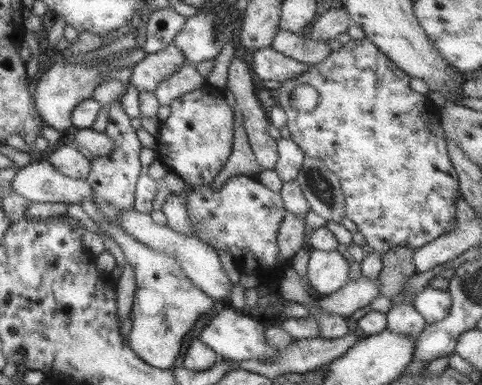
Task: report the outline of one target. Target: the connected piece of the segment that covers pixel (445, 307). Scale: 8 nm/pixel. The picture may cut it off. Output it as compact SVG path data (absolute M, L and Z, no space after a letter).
M428 284L423 291L416 294L413 306L427 324L433 324L449 315L452 297L448 290L435 289Z

